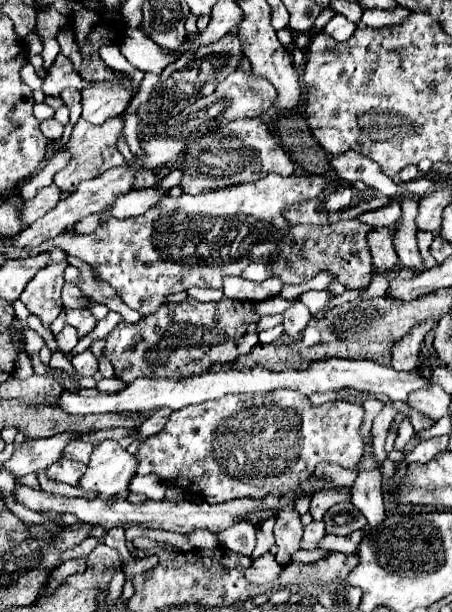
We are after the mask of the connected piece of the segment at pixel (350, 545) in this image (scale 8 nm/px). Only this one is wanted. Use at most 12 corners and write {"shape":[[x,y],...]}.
{"shape":[[365,530],[347,536],[327,534],[319,548],[355,554]]}

